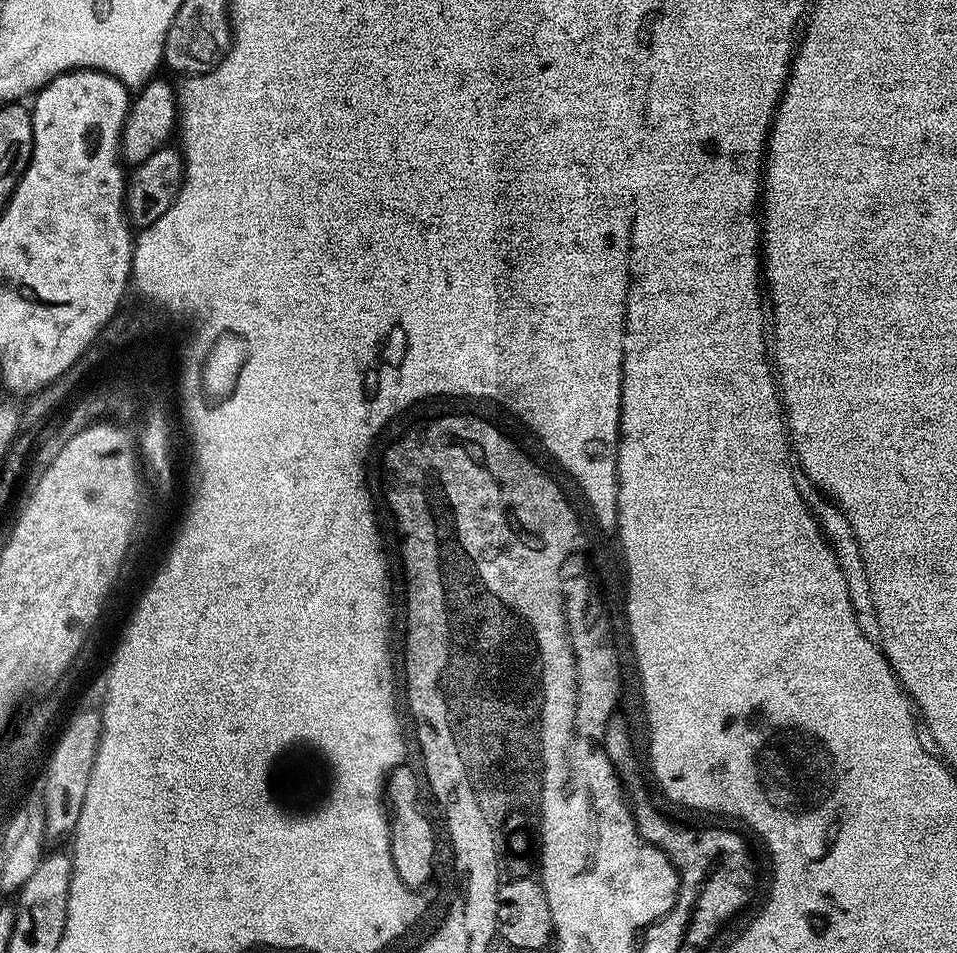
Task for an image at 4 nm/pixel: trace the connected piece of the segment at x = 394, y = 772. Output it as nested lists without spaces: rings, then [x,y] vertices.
[[[383,422],[380,427],[376,428],[376,432],[372,432],[372,441],[369,442],[368,448],[364,448],[364,460],[360,460],[360,476],[364,476],[364,492],[368,492],[368,508],[372,508],[372,528],[376,528],[376,540],[380,540],[380,560],[384,560],[384,584],[388,584],[388,637],[386,638],[386,659],[388,659],[388,696],[392,696],[392,716],[396,720],[396,736],[400,736],[400,756],[396,756],[396,764],[392,764],[392,768],[388,768],[388,772],[380,772],[382,778],[382,794],[385,796],[387,807],[392,810],[398,810],[402,806],[416,806],[416,800],[404,800],[404,792],[412,792],[412,796],[420,796],[420,780],[424,780],[424,772],[428,772],[428,768],[420,768],[420,776],[416,776],[416,764],[424,764],[424,760],[428,760],[428,756],[424,756],[424,744],[420,744],[420,720],[416,720],[416,712],[412,712],[412,684],[408,684],[408,676],[412,676],[412,672],[408,672],[408,632],[412,632],[412,580],[408,580],[408,556],[404,556],[404,548],[408,548],[408,536],[404,536],[404,524],[400,524],[400,512],[396,512],[396,508],[392,508],[392,496],[388,496],[388,452],[392,452],[392,448],[384,450],[378,446],[378,442],[388,434],[388,426]]]

